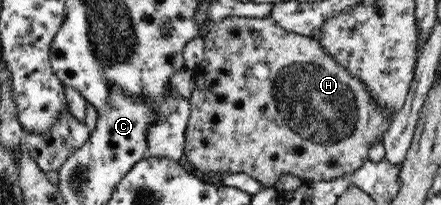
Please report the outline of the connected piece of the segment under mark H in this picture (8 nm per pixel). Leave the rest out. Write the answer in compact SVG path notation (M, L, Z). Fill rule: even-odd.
M232 16L218 21L212 25L212 31L206 35L205 61L198 72L195 88L189 95L190 117L184 133L183 162L189 170L204 177L206 173L219 173L230 171L232 173L245 173L261 183L261 187L272 188L276 185L280 175L292 173L302 181L334 181L344 175L352 175L369 159L369 149L374 143L381 143L388 132L390 123L394 121L394 110L382 106L370 88L362 82L358 74L352 74L346 66L340 64L326 46L317 38L301 36L286 31L272 16L270 17L240 17Z

